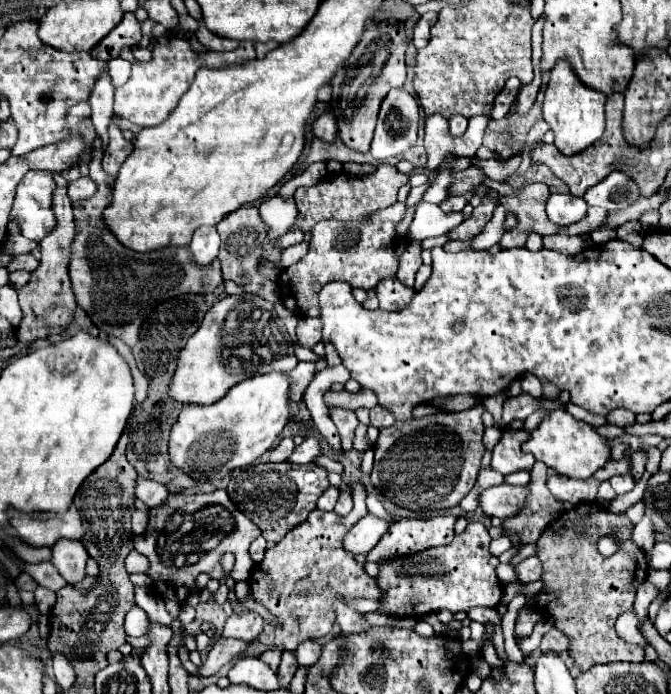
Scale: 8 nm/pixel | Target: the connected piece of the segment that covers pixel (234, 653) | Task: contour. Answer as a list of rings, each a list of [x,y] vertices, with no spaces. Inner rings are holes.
[[[220,637],[210,647],[204,663],[198,667],[198,677],[212,677],[212,675],[216,675],[222,665],[226,665],[232,659],[240,657],[246,649],[248,649],[248,645],[244,641],[240,641],[240,639],[224,639],[224,637]]]

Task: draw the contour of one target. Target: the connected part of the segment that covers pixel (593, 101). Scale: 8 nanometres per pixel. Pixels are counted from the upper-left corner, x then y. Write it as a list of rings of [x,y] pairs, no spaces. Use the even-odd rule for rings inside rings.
[[[558,61],[556,67],[550,73],[550,83],[544,93],[542,103],[542,115],[544,121],[554,131],[554,145],[562,155],[574,155],[578,151],[584,151],[592,143],[596,143],[604,133],[604,103],[606,95],[598,95],[598,91],[584,87],[574,71],[570,69],[568,61]]]

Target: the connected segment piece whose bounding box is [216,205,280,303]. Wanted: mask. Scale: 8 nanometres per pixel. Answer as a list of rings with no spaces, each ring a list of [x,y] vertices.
[[[254,205],[240,207],[238,211],[232,211],[226,219],[222,219],[218,225],[218,235],[222,237],[222,247],[218,253],[218,261],[222,263],[222,275],[224,279],[232,279],[244,287],[246,293],[258,295],[270,303],[280,301],[278,285],[270,279],[256,279],[256,265],[258,257],[262,253],[262,243],[266,241],[266,225],[258,217],[258,209]]]

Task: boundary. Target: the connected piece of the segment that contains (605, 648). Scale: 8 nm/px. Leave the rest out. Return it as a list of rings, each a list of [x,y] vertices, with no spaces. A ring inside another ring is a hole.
[[[580,503],[570,511],[562,511],[536,541],[536,557],[542,561],[544,587],[530,605],[542,615],[550,615],[554,627],[570,639],[568,653],[582,671],[598,663],[644,661],[644,645],[626,643],[614,629],[618,615],[632,609],[636,589],[648,573],[644,551],[632,543],[632,529],[634,523],[630,523],[626,513],[616,515],[598,503]],[[602,535],[616,535],[622,541],[620,551],[612,557],[602,557],[596,551],[596,541]]]

